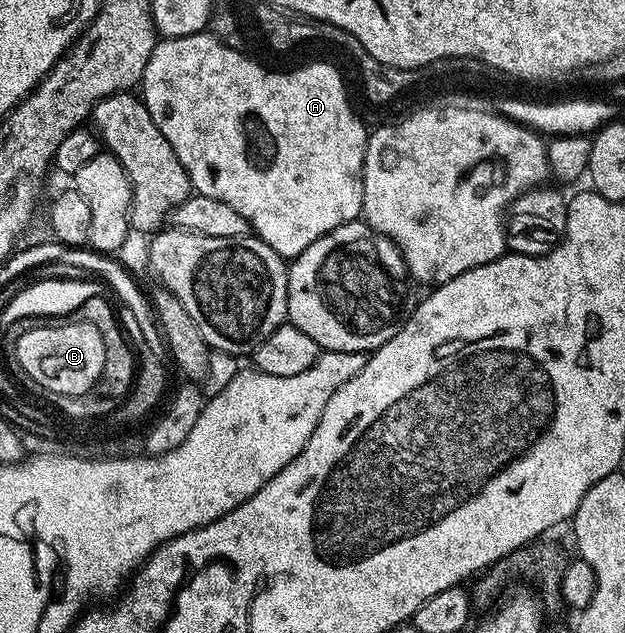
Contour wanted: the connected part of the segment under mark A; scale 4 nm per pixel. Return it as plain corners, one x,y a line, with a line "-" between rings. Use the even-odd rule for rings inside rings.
211,31
157,40
138,89
146,111
150,111
150,119
154,119
158,131
166,135
166,143
170,143
174,155
178,155
178,163
182,163
193,190
232,207
242,219
246,219
249,230
255,236
269,245
278,256
291,259
306,251
310,243
322,239
330,231
346,223
357,220
363,214
364,156
370,129
360,122
359,115
352,110
352,105
348,102
348,89
344,86
344,77
334,66
327,65
324,61
312,61
301,69
290,70
289,73
271,73
270,70
263,69
258,62
251,61
246,54
232,48
236,47
221,41

